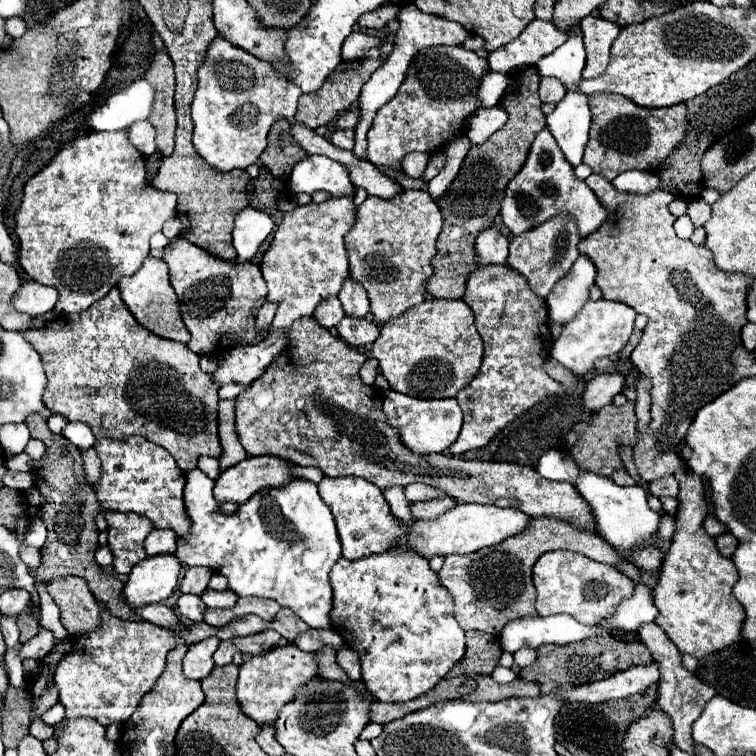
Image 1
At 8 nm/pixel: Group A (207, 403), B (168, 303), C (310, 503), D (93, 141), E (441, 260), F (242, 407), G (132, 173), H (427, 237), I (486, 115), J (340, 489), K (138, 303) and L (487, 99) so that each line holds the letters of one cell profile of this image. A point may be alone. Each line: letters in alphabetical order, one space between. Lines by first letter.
A
B K
C
D G
E
F
H
I
J
L

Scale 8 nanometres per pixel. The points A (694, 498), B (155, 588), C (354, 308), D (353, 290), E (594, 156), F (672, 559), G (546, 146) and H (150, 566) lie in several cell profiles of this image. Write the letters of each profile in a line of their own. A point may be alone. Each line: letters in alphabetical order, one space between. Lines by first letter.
A F
B H
C D
E
G

